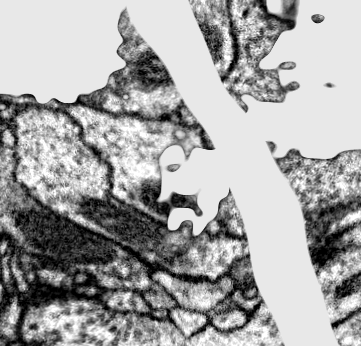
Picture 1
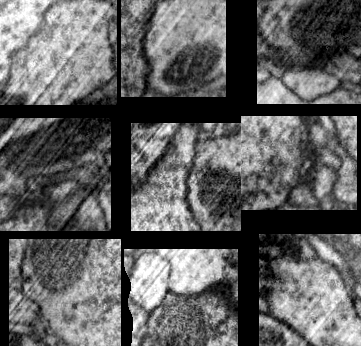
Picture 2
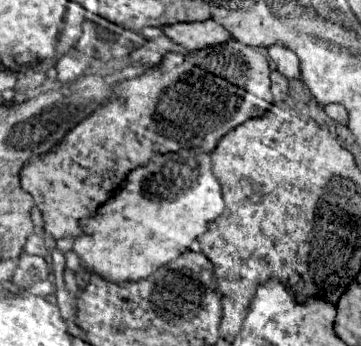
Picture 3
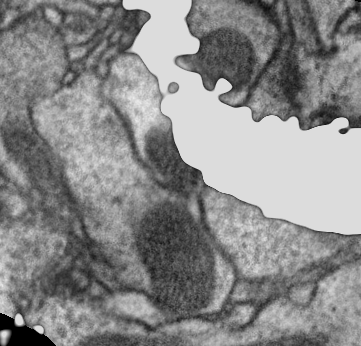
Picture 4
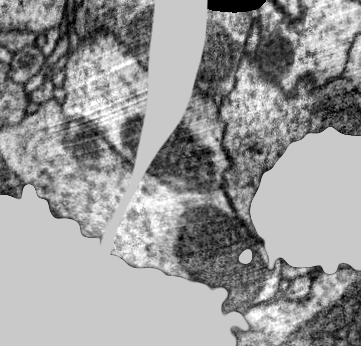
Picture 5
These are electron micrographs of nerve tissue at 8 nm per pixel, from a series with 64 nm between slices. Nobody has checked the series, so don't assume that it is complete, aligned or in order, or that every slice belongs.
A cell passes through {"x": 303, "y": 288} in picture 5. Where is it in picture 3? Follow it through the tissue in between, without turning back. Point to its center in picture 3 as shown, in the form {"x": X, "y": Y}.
{"x": 288, "y": 61}

